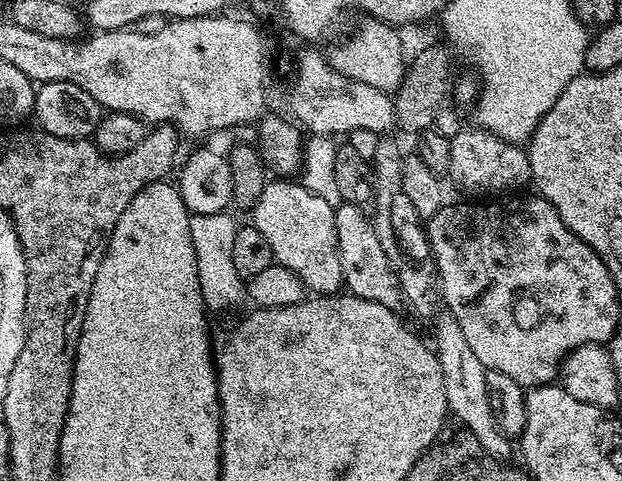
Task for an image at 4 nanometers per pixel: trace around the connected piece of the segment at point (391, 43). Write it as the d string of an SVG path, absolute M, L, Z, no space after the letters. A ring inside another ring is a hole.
M366 16L359 22L362 23L350 35L347 33L334 44L339 46L329 47L331 50L328 50L328 57L332 68L352 80L360 80L360 84L368 84L372 88L380 88L380 92L393 95L404 80L408 65L408 53L402 47L402 38L398 35L401 33L389 22L382 22L378 18Z

